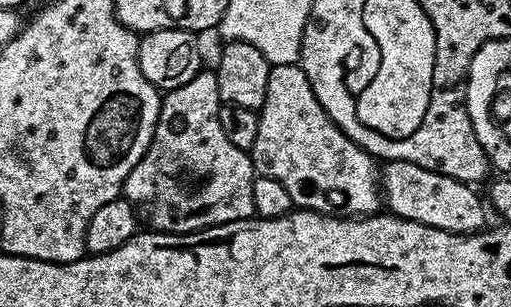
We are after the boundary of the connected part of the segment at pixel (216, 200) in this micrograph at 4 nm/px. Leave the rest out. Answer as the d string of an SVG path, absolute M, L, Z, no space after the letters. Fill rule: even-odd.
M212 71L198 72L190 83L182 83L182 87L174 87L163 94L150 147L134 171L130 171L122 190L123 200L136 206L143 220L145 217L155 232L197 233L199 229L209 229L231 221L247 221L253 216L252 159L245 150L234 147L234 143L226 139L220 122L221 104L218 79Z

